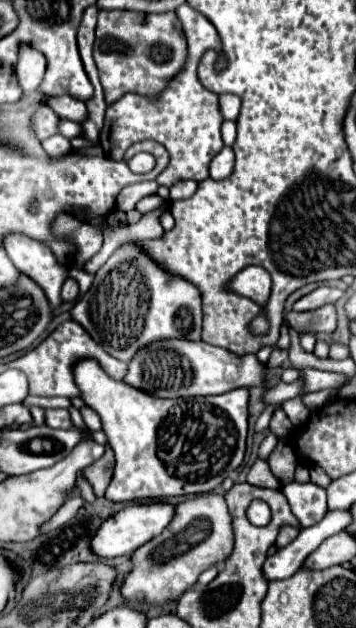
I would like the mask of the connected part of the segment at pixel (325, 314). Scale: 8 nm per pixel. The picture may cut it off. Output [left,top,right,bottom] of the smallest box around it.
[284,305,336,333]

